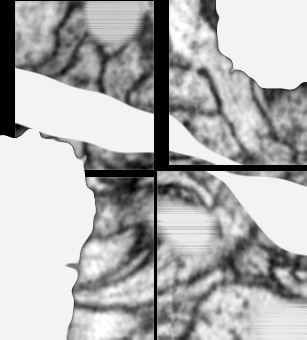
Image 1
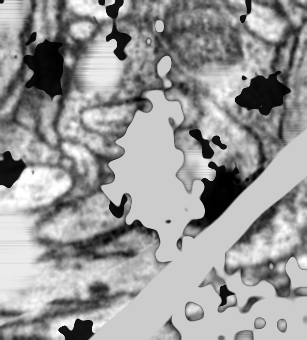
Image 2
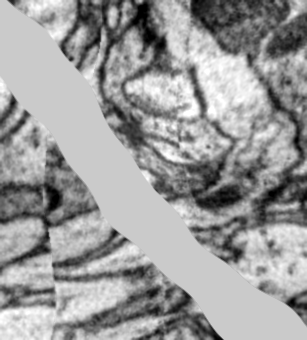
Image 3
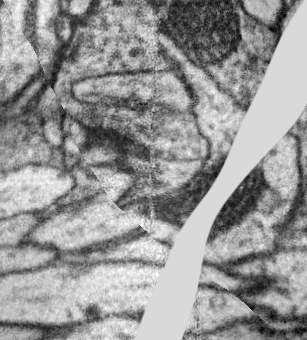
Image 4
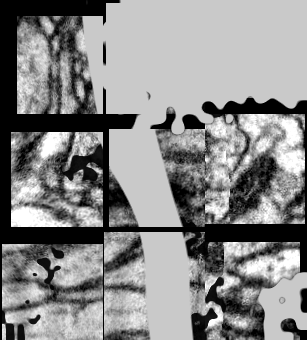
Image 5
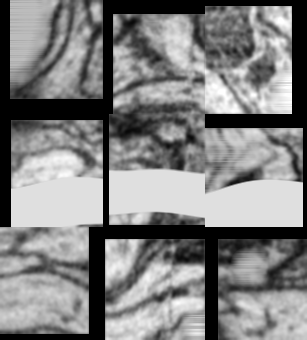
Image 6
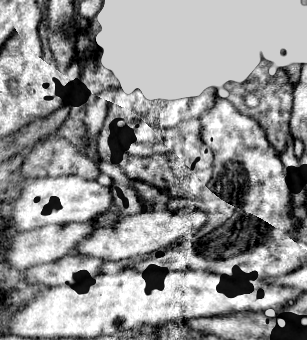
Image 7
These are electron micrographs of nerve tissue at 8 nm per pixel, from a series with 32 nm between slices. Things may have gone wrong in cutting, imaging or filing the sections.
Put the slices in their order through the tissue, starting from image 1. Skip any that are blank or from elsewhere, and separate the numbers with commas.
1, 3, 6, 5, 4, 2, 7

